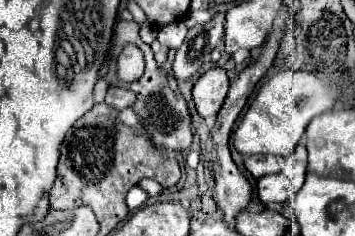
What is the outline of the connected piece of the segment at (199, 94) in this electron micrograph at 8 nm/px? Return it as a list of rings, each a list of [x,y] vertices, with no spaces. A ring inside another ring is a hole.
[[[214,67],[198,77],[192,89],[194,105],[200,117],[212,117],[220,111],[228,93],[228,75],[222,67]]]

